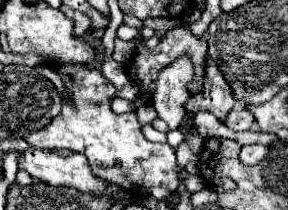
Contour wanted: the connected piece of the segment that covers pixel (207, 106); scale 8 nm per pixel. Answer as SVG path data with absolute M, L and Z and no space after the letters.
M213 60L207 62L205 70L205 86L199 96L191 94L185 102L185 108L189 112L199 112L199 110L209 110L215 114L219 120L227 116L227 112L233 108L235 100L231 100L231 88L223 80L223 74L219 72L217 64Z

